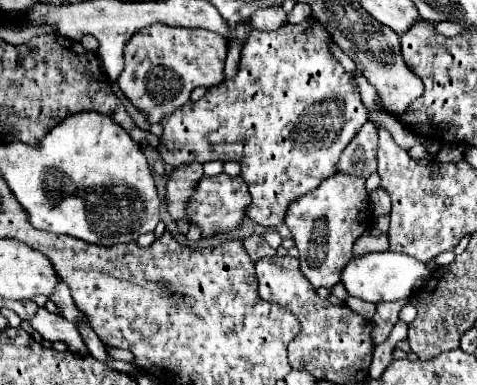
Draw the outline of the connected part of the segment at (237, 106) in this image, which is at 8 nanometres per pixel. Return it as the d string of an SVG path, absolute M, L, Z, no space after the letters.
M315 21L315 23L305 23L305 25L291 25L291 23L285 23L283 27L279 27L277 31L269 31L269 33L263 33L263 31L251 31L249 37L245 39L243 43L243 49L241 49L241 63L239 63L239 73L229 79L229 81L223 81L221 85L217 87L211 87L205 97L201 97L199 101L189 101L185 103L175 115L163 119L163 137L161 137L161 145L159 145L159 153L163 157L163 161L171 167L181 167L181 165L187 165L187 163L207 163L207 161L229 161L229 159L235 159L239 161L241 165L241 177L243 181L247 183L249 187L249 193L251 193L251 203L247 205L247 211L245 215L263 225L263 227L269 227L269 229L275 229L277 225L283 223L285 219L285 213L287 213L287 207L299 199L301 195L313 191L315 187L319 187L319 183L331 175L337 173L337 163L339 163L339 157L341 153L345 151L347 143L351 143L353 135L359 133L359 129L363 127L363 123L367 123L367 111L361 103L361 97L359 97L359 87L357 87L357 81L353 77L353 73L345 71L343 65L335 59L335 55L331 53L331 43L333 43L333 37L329 33L327 27L323 27L321 21Z

